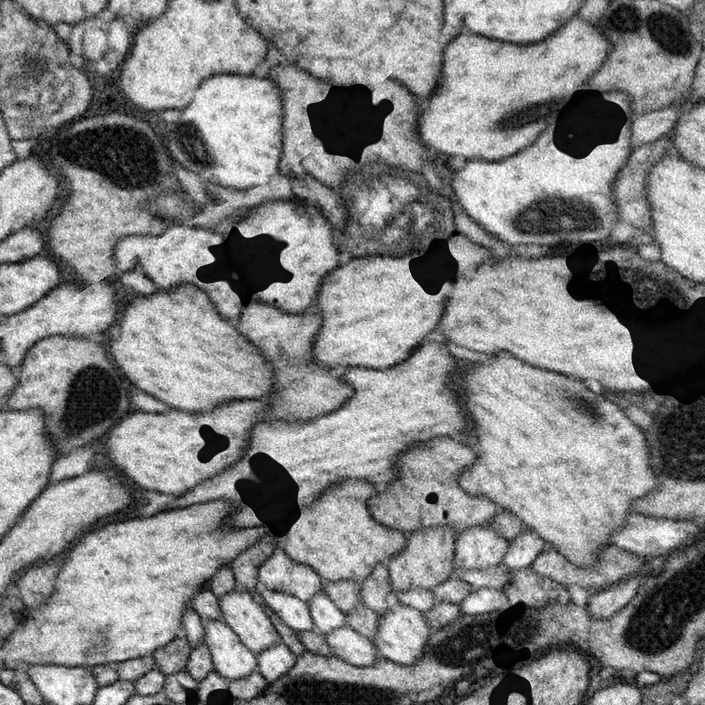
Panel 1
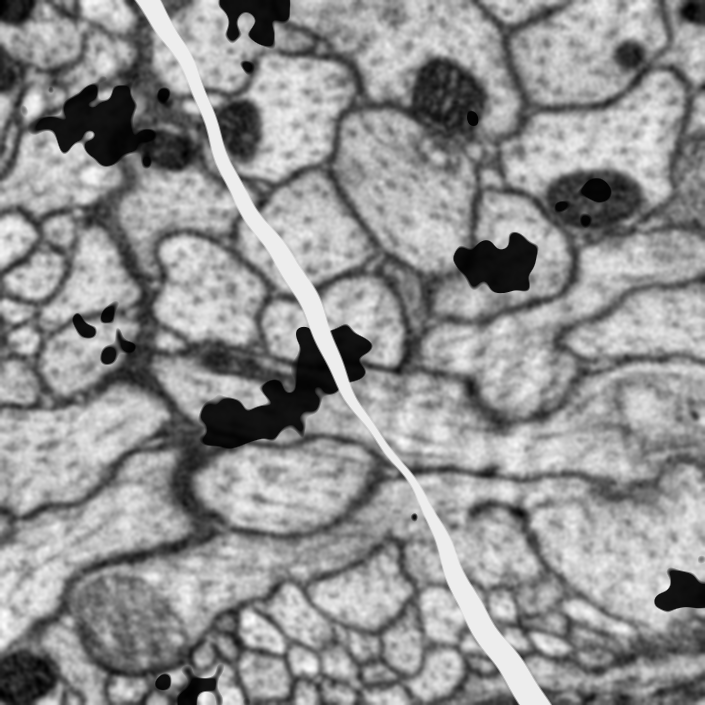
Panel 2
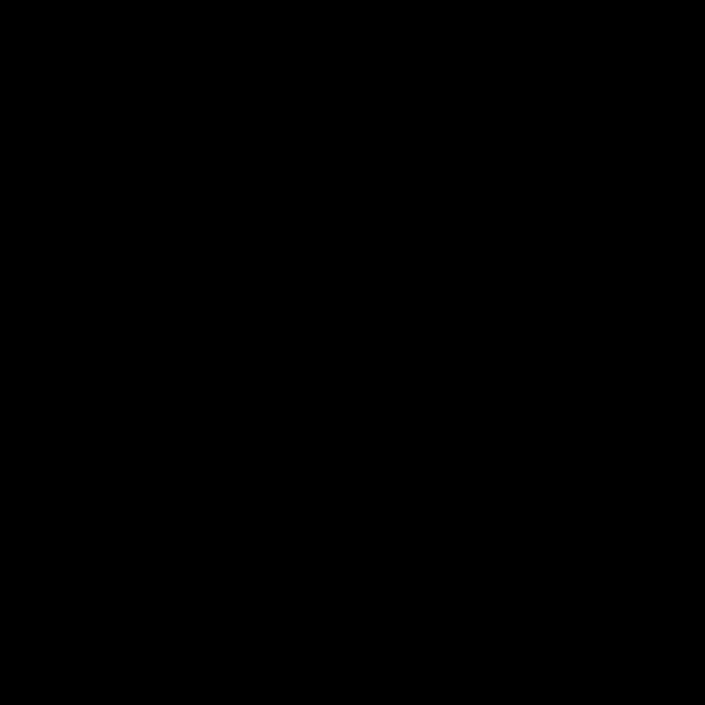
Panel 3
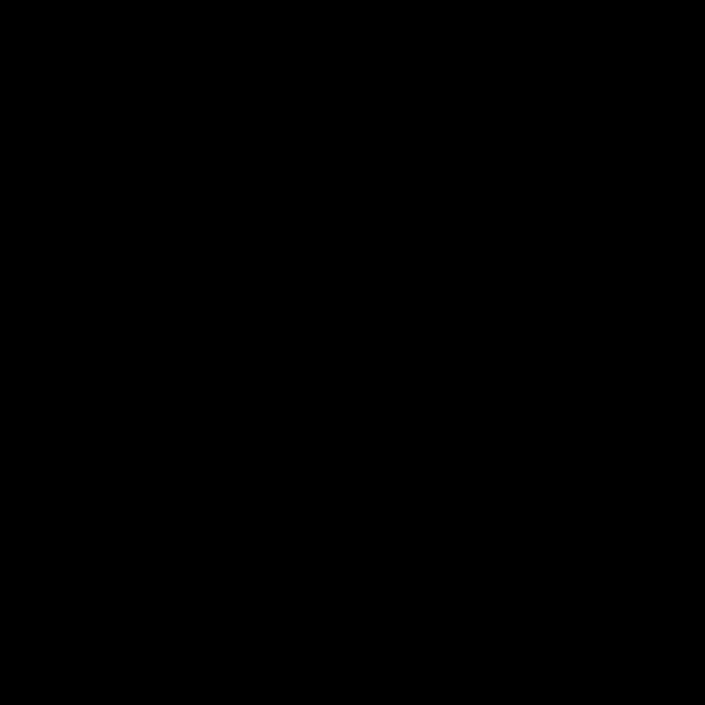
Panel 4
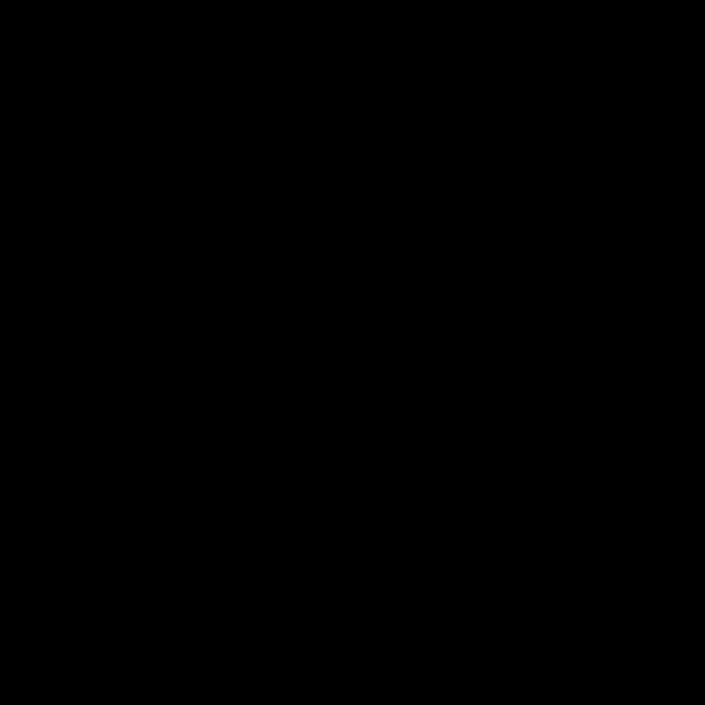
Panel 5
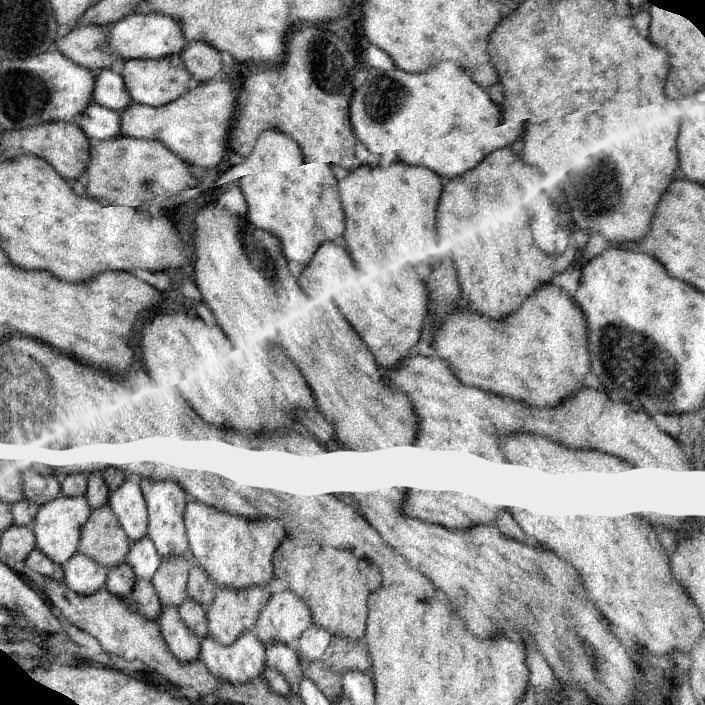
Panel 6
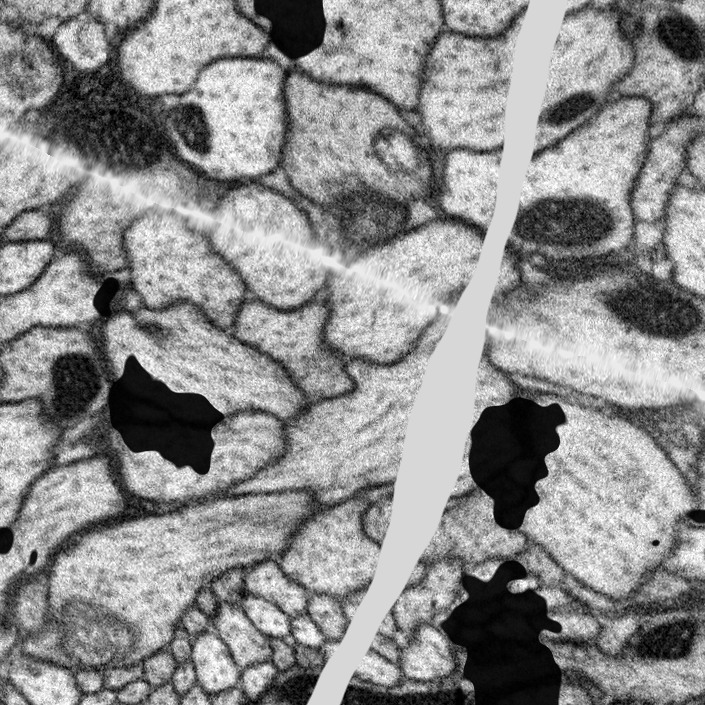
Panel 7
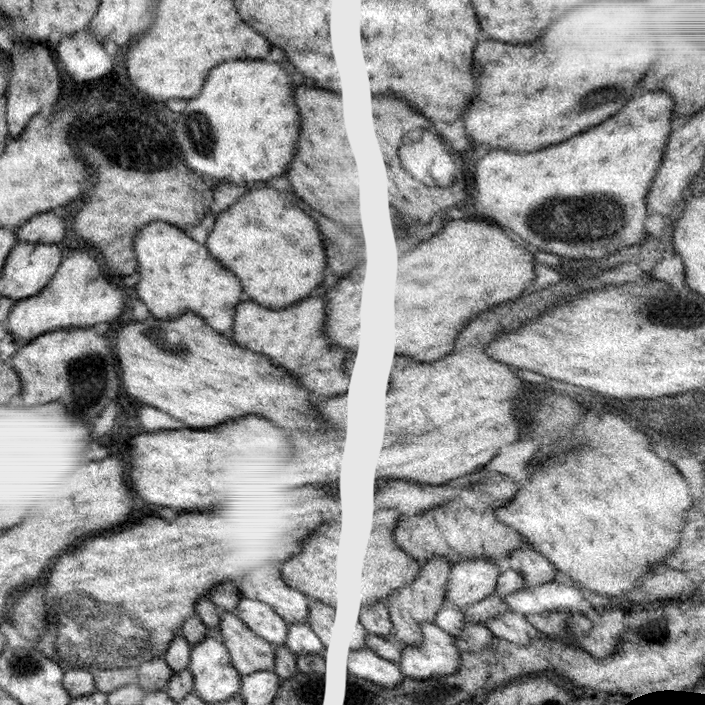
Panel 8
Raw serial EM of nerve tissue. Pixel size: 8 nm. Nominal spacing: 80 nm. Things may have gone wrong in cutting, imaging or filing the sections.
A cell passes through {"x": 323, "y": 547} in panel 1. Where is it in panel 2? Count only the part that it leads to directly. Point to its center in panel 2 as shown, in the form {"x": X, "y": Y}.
{"x": 369, "y": 597}

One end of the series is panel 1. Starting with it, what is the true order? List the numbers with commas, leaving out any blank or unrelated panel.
1, 7, 8, 6, 2

